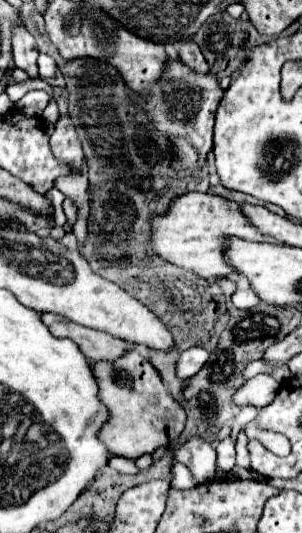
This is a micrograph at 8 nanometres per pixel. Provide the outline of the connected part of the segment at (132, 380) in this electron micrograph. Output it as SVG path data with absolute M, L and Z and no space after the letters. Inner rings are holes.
M135 349L125 353L121 361L99 361L93 365L101 401L109 405L109 425L101 429L101 441L109 447L115 457L139 459L141 455L153 455L159 447L171 447L179 441L179 435L185 429L185 409L171 397L171 393L161 383L157 369L143 359ZM159 403L163 417L159 417Z

